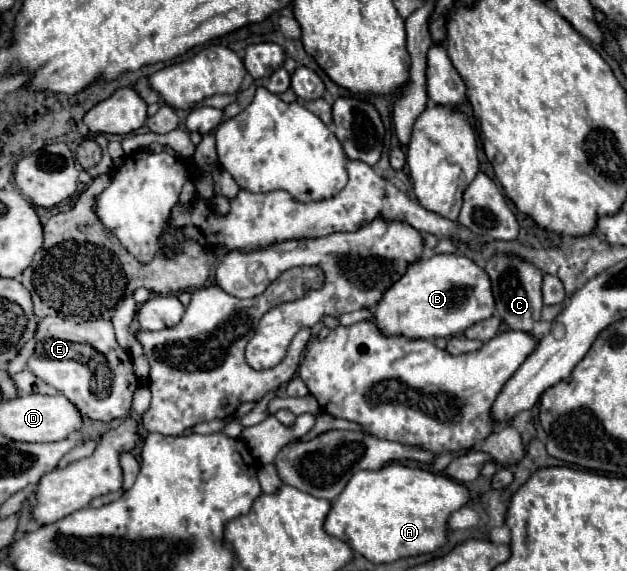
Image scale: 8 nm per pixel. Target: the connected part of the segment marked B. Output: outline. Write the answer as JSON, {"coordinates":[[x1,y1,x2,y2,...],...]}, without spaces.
{"coordinates":[[436,254,430,260,418,260,416,264,412,264,406,270,406,274,390,290,384,292,384,298,372,312,374,312,374,322,388,336,402,334,408,338,434,340,438,336,448,338,454,334,462,334,472,324,490,318,494,314,494,296,492,296,490,278,486,276,484,268,476,266,470,258,462,254]]}

